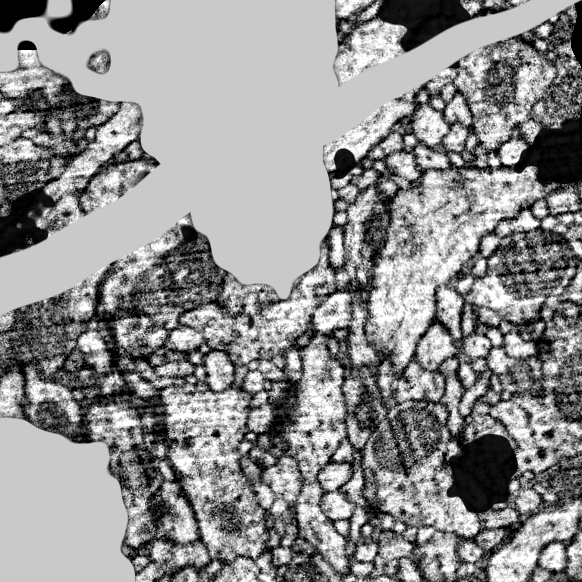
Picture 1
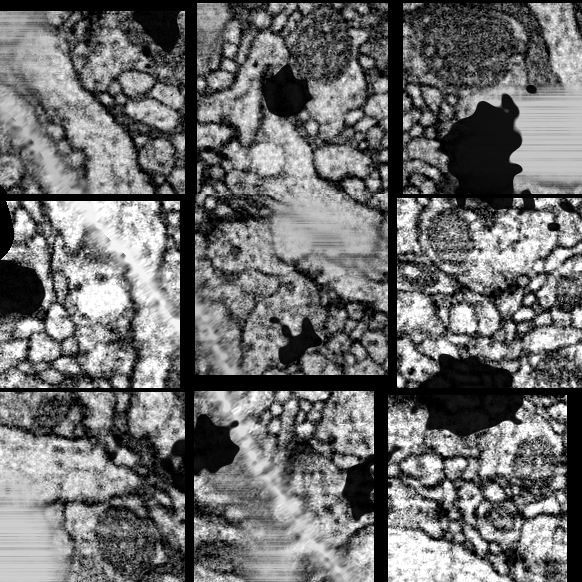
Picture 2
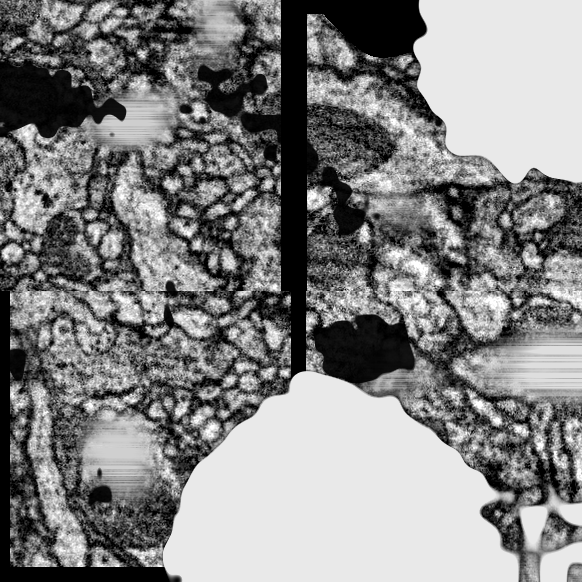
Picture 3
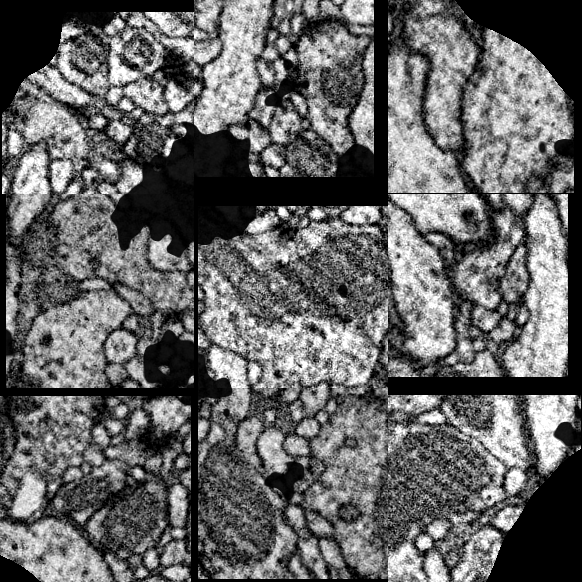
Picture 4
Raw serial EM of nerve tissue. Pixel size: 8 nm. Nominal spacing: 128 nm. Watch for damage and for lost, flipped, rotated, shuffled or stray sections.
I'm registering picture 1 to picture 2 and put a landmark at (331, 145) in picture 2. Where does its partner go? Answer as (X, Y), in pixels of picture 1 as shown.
(451, 308)

